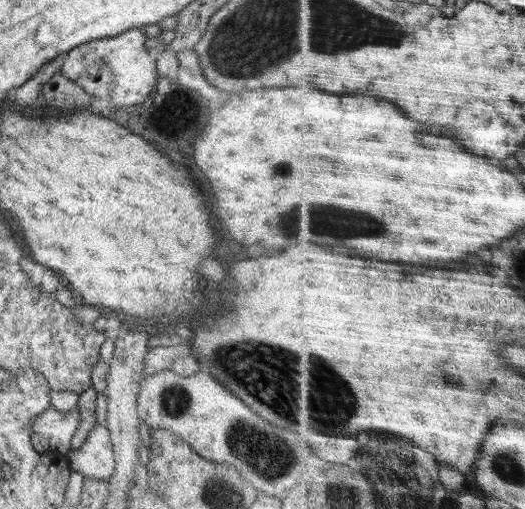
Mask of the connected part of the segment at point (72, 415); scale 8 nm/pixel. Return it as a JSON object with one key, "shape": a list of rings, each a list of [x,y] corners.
{"shape":[[[49,407],[39,414],[29,427],[29,434],[39,434],[47,439],[51,451],[67,454],[70,449],[71,439],[79,427],[79,409],[62,413]]]}

